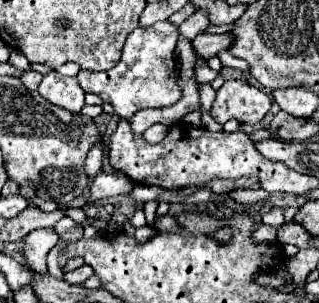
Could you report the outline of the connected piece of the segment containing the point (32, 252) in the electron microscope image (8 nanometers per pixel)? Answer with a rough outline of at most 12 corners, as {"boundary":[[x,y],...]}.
{"boundary":[[54,228],[32,230],[22,242],[24,266],[48,274],[46,256],[58,242]]}

